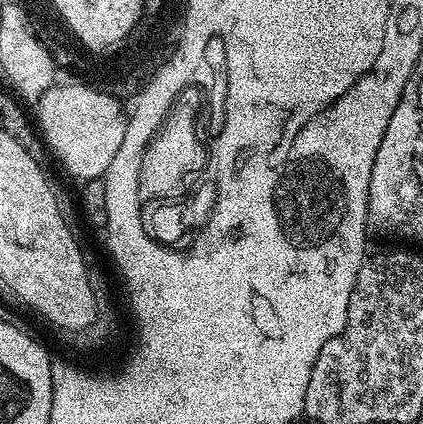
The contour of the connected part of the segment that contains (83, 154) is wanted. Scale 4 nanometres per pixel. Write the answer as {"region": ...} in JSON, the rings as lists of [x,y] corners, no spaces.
{"region":[[[56,83],[46,89],[37,102],[37,129],[44,146],[50,155],[52,153],[63,164],[64,171],[71,177],[79,177],[80,182],[93,181],[106,174],[109,163],[113,163],[113,155],[123,149],[125,131],[129,124],[122,103],[102,93],[101,89],[80,89],[75,83]]]}

